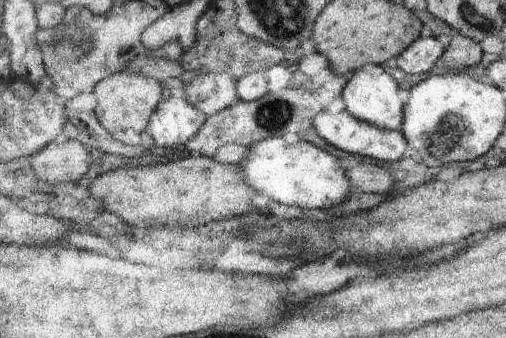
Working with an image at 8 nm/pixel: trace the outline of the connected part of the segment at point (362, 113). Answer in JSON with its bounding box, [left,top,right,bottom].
[343,71,407,131]

